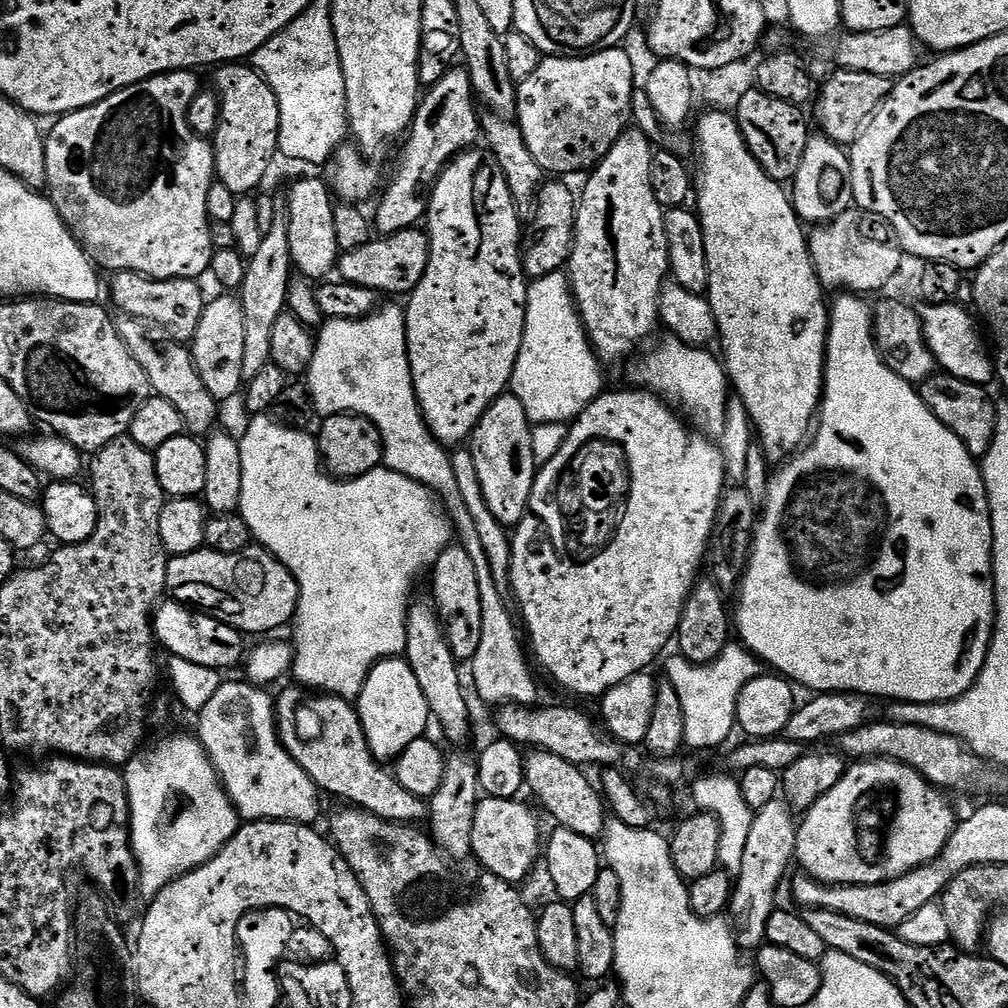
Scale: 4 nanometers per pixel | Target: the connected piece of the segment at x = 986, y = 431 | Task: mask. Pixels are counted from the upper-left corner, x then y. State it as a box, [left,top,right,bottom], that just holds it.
[918,374,996,458]

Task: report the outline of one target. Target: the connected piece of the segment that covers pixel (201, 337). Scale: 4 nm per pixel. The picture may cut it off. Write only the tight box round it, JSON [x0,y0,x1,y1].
[190,294,245,402]

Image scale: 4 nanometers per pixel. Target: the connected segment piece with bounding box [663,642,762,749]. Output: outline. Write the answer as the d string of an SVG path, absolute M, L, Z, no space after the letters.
M730 642L711 664L691 664L686 657L673 654L664 664L663 675L674 686L686 722L685 745L692 748L716 748L728 740L737 727L736 699L742 688L761 675L762 664L743 644Z

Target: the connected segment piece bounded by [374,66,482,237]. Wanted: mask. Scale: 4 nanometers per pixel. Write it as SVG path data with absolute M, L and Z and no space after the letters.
M463 66L452 67L437 84L431 85L423 93L416 106L412 126L403 141L400 165L392 181L383 185L376 216L374 212L374 232L377 237L393 236L407 228L415 228L427 217L428 197L432 195L433 184L444 173L444 167L461 152L469 151L475 145L472 144L475 140L481 139L482 116L476 113L476 108L478 104L474 99L468 69Z

